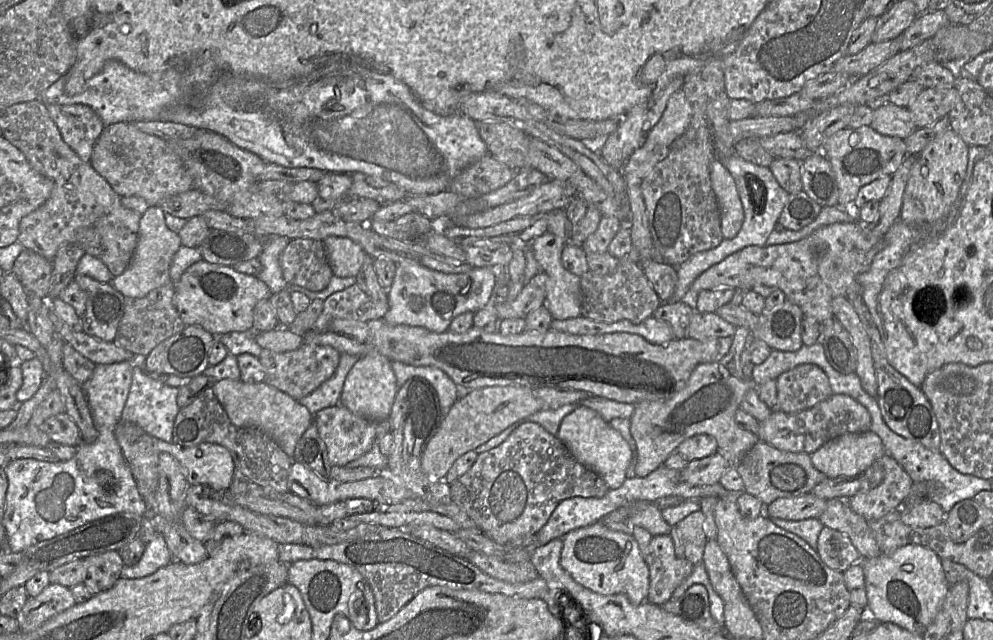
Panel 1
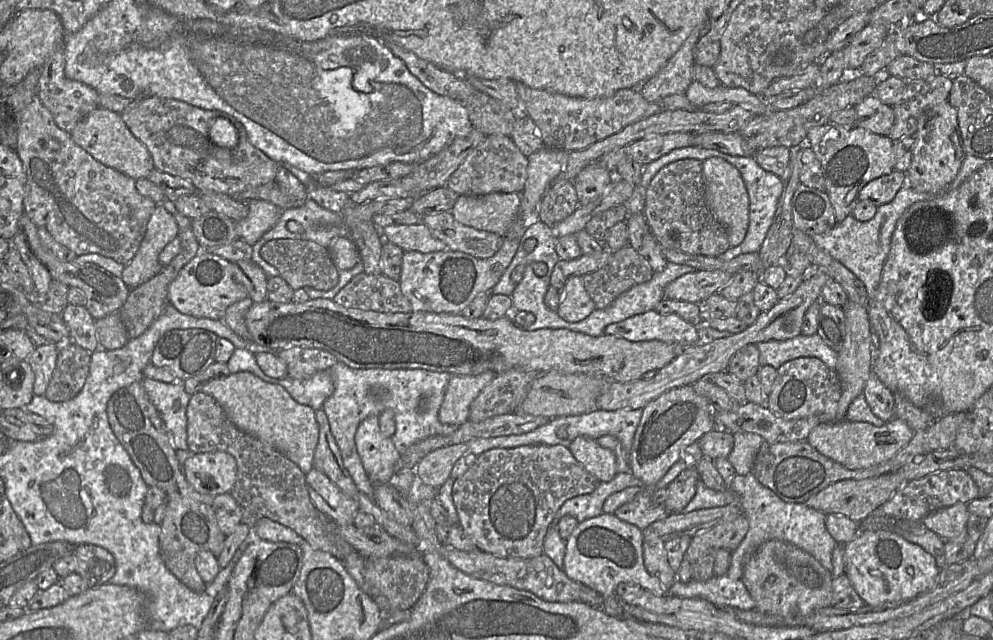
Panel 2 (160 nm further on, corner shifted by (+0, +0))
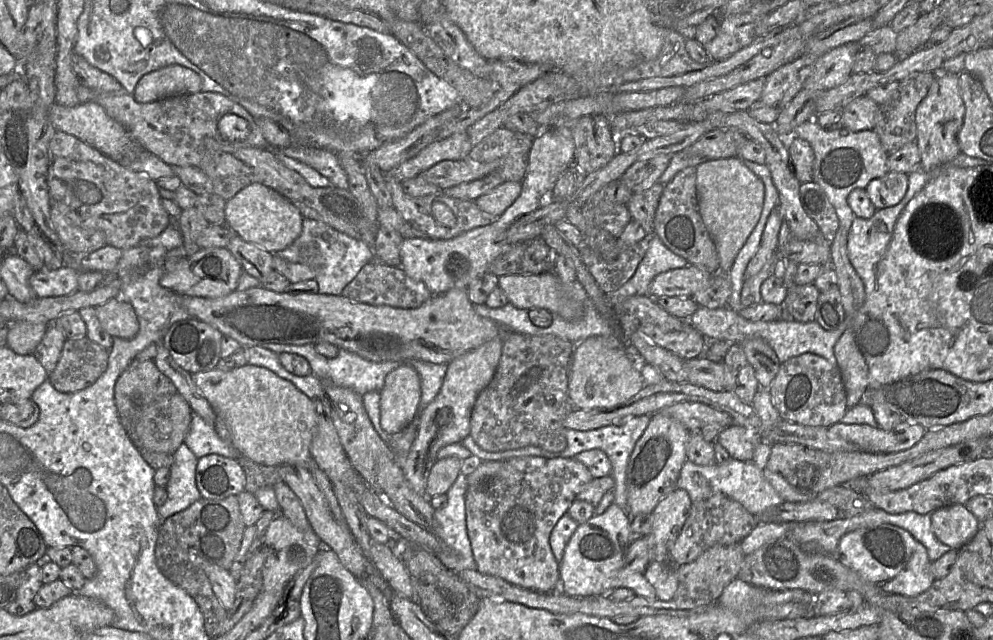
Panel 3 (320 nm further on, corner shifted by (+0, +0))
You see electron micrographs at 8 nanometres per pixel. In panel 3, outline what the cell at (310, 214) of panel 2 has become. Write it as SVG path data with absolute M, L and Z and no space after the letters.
M309 218L303 219L302 232L290 246L272 254L291 262L310 265L316 271L319 294L337 296L342 295L344 288L374 258L373 250L365 241L352 238L324 222Z

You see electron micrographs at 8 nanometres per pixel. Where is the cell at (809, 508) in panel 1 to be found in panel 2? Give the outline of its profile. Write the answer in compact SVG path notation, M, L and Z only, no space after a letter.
M891 472L866 479L841 480L808 498L805 505L824 514L840 514L855 522L860 522L890 499L907 481L899 472Z

